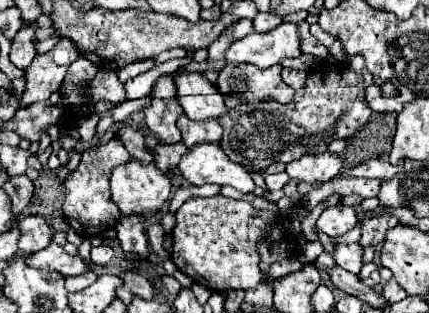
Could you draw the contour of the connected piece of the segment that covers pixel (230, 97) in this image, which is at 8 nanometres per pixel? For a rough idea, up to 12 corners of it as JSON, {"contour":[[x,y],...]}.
{"contour":[[227,65],[217,89],[227,107],[259,99],[287,103],[295,91],[281,65]]}

